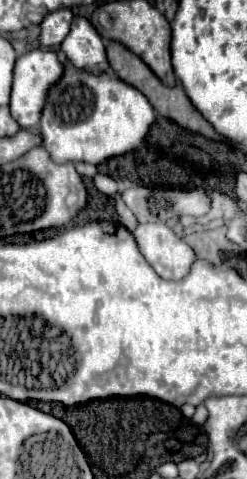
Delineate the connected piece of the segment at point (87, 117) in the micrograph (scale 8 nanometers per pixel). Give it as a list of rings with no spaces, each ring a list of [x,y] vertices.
[[[67,67],[61,81],[49,91],[41,117],[41,135],[43,147],[55,163],[83,161],[101,165],[107,157],[131,153],[139,141],[145,141],[153,123],[155,111],[147,97],[135,87],[123,83],[113,73],[95,77],[75,67]]]

